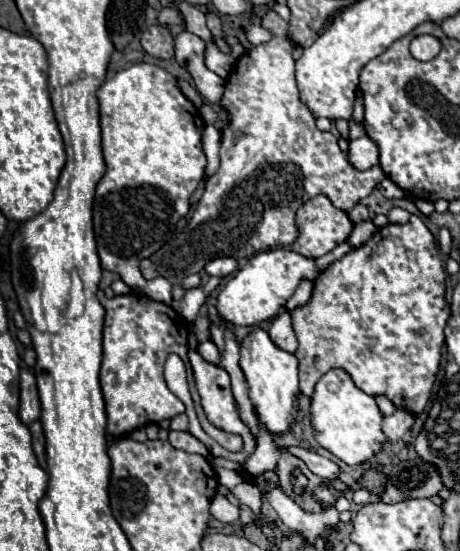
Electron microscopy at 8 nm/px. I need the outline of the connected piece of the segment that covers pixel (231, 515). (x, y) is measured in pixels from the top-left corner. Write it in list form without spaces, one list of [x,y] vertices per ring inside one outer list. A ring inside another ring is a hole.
[[[217,494],[211,502],[211,514],[213,514],[213,518],[217,518],[223,524],[233,524],[239,518],[239,508],[233,506],[225,496]]]

